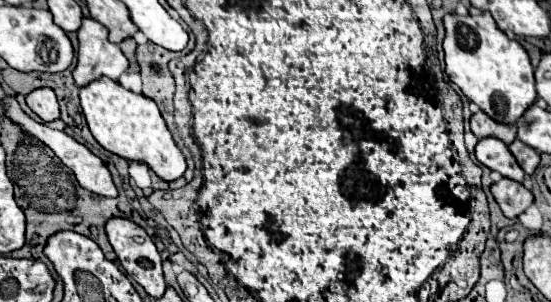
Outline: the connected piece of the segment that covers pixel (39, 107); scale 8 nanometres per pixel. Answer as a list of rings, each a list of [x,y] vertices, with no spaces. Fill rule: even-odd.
[[[41,87],[41,89],[33,89],[27,95],[27,105],[31,107],[33,113],[37,113],[45,123],[53,121],[59,117],[59,105],[57,105],[57,97],[55,91],[51,87]]]

